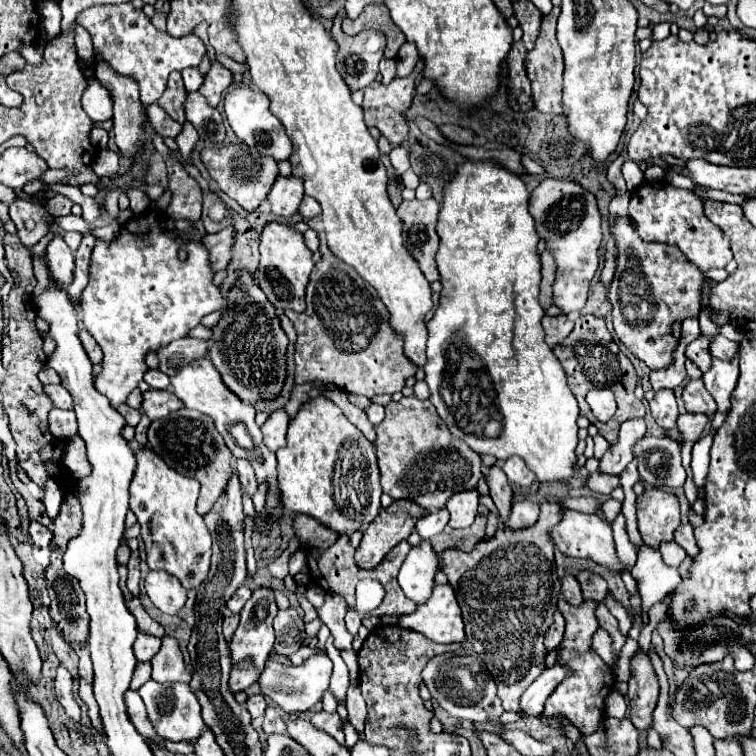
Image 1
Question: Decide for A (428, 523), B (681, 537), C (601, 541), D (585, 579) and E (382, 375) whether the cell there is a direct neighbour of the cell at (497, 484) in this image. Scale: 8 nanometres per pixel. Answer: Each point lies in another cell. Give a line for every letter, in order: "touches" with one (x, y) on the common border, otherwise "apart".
A: apart
B: apart
C: apart
D: apart
E: apart

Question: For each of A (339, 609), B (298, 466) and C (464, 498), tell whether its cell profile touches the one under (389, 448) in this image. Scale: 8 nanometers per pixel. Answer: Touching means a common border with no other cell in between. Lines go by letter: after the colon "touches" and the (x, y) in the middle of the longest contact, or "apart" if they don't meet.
A: apart
B: touches (377, 467)
C: touches (456, 493)

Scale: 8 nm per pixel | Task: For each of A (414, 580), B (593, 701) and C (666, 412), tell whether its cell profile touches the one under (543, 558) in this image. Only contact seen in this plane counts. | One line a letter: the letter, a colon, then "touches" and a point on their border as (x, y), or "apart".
A: touches (439, 561)
B: touches (556, 602)
C: apart

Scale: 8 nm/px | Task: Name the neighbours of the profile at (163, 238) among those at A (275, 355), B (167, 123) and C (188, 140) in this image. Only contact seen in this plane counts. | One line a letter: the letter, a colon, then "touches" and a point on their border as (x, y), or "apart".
A: touches (225, 304)
B: apart
C: apart

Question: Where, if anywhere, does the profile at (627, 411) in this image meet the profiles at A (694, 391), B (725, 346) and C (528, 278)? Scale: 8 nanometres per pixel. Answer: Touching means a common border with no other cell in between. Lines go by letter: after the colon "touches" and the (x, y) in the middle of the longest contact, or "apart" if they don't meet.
A: apart
B: apart
C: touches (567, 379)

